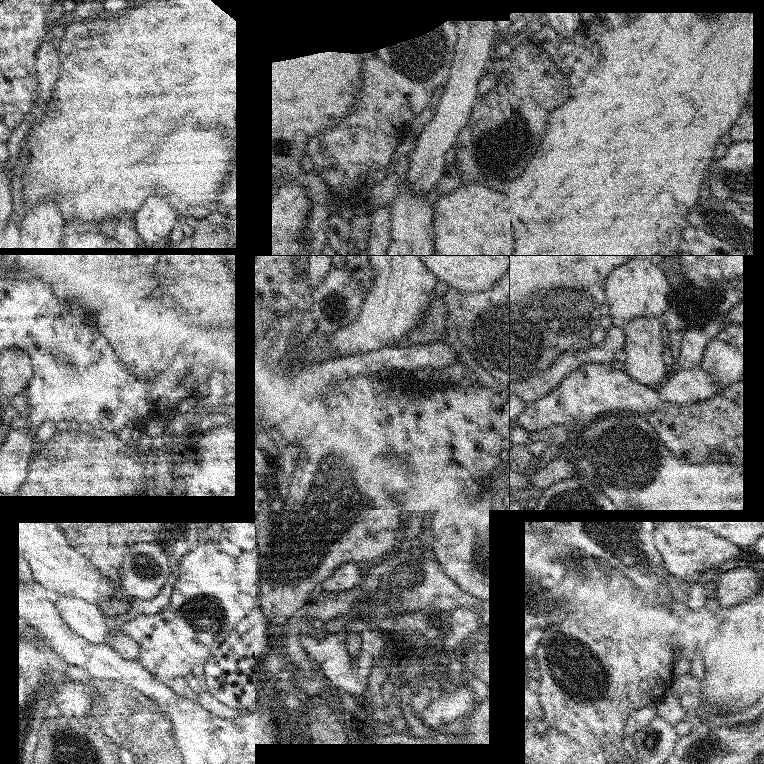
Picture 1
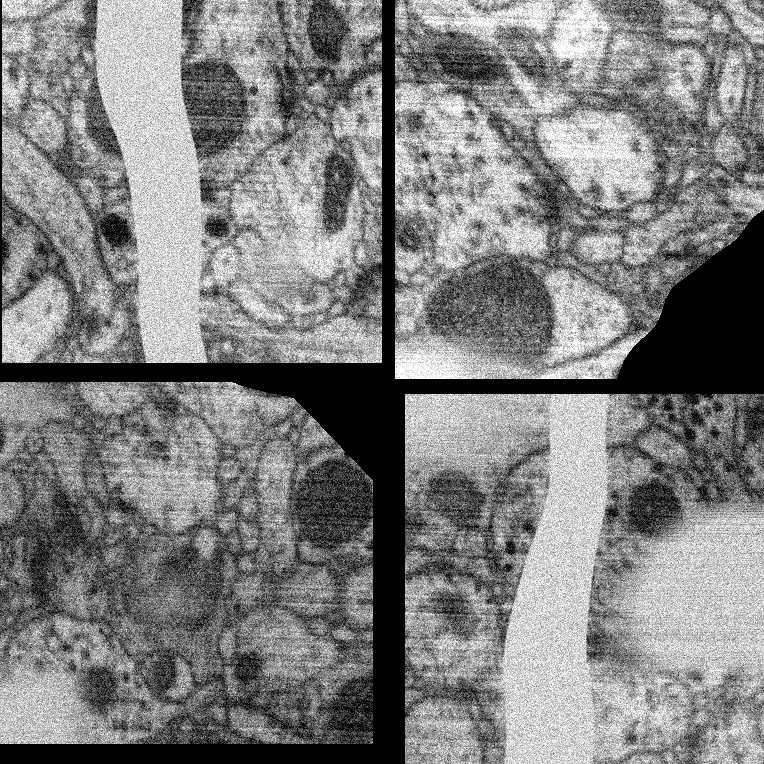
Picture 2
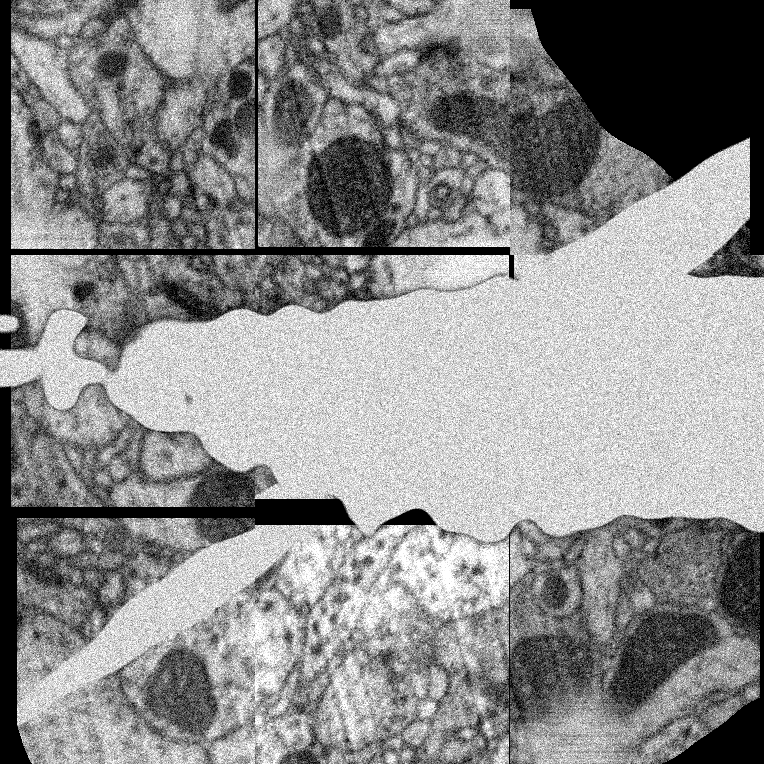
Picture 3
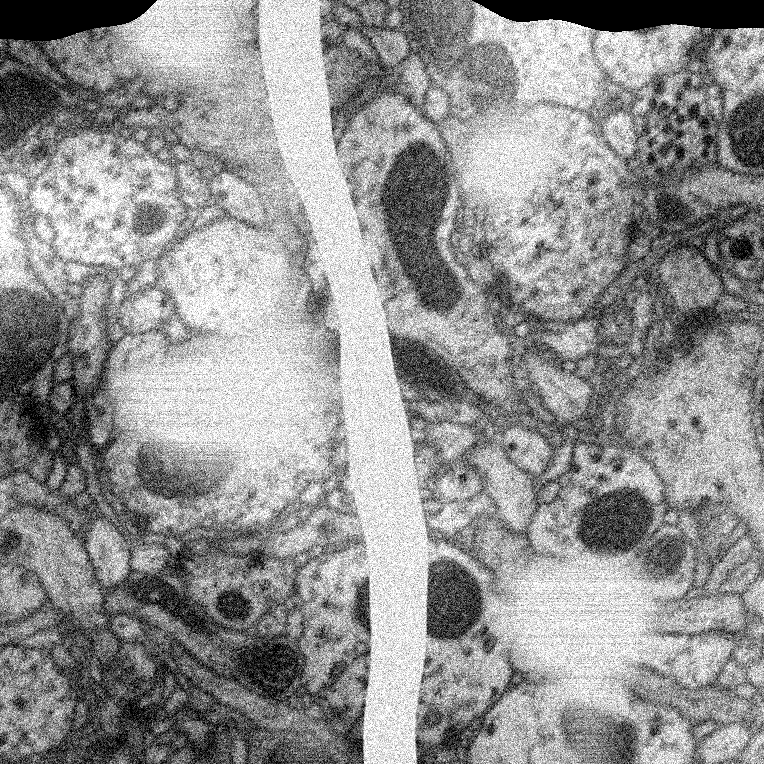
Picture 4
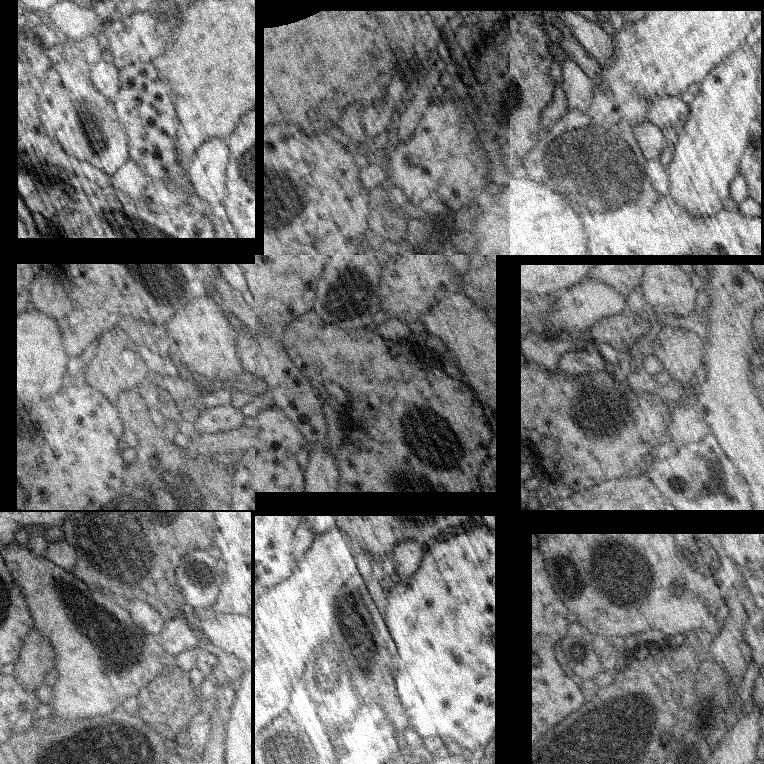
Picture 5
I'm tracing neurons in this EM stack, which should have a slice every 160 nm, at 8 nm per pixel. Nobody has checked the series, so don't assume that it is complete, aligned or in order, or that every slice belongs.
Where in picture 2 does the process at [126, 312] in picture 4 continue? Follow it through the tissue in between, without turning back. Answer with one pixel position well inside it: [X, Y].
[12, 39]

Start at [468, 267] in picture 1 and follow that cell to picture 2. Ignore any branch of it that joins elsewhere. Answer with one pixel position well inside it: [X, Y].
[440, 758]

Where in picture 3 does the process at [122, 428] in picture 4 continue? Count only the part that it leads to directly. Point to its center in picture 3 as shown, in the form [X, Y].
[127, 201]

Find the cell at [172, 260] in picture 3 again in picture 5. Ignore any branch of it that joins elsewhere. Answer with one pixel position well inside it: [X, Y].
[584, 360]

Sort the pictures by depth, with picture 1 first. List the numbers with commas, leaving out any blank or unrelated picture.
1, 3, 5, 2, 4

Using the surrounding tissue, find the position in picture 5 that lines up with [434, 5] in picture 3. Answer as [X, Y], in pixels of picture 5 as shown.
[751, 721]

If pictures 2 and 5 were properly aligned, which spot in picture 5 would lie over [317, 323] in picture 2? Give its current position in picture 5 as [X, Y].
[720, 645]

